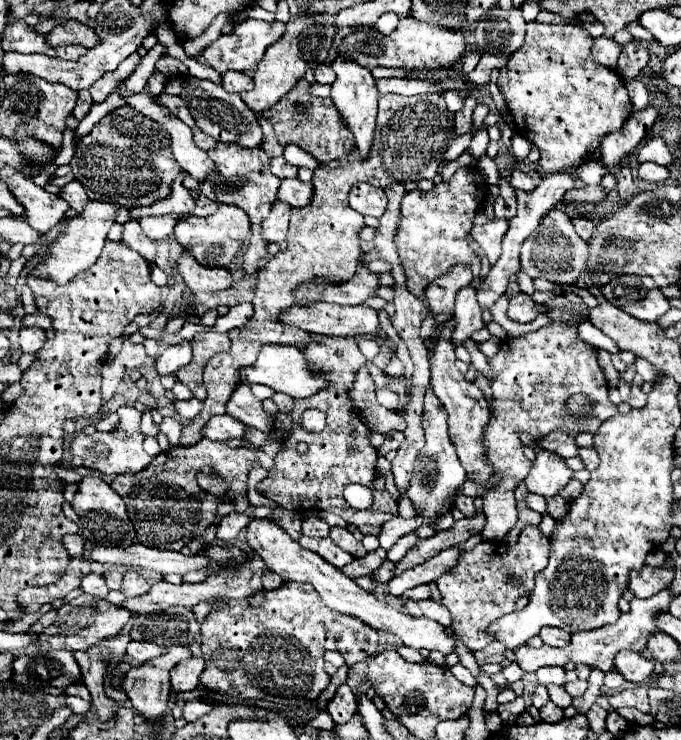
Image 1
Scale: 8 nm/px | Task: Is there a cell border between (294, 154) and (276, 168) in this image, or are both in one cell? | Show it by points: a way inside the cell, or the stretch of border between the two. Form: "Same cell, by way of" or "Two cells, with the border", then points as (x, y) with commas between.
Two cells, with the border (283, 155), (284, 159), (287, 160), (289, 164), (298, 167)

